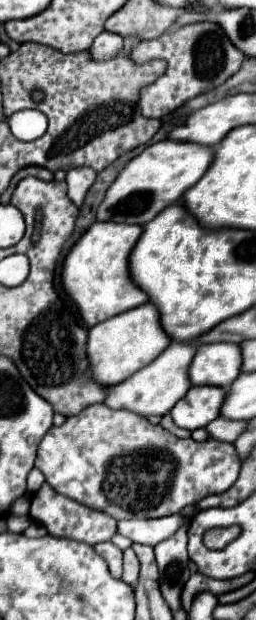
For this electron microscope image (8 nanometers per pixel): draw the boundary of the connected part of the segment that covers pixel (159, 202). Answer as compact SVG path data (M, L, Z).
M169 139L149 145L141 155L131 159L111 183L97 209L97 221L111 219L115 223L147 225L165 207L177 203L179 197L203 177L211 161L213 149L205 149L203 145L177 143Z

